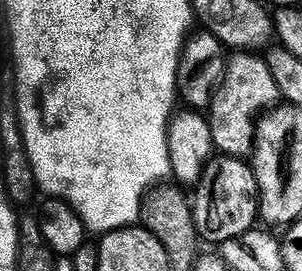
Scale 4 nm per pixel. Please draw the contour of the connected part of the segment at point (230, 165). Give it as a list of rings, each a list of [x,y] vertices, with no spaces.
[[[219,157],[204,170],[202,180],[194,192],[195,199],[193,195],[191,215],[195,218],[196,232],[206,242],[208,239],[211,243],[222,245],[231,239],[242,239],[254,228],[251,226],[255,218],[261,215],[259,183],[255,180],[254,170],[245,164],[240,159]]]

